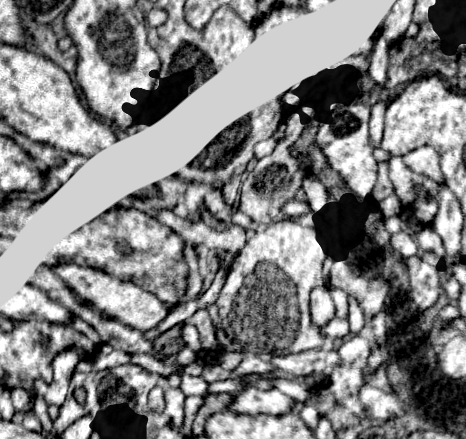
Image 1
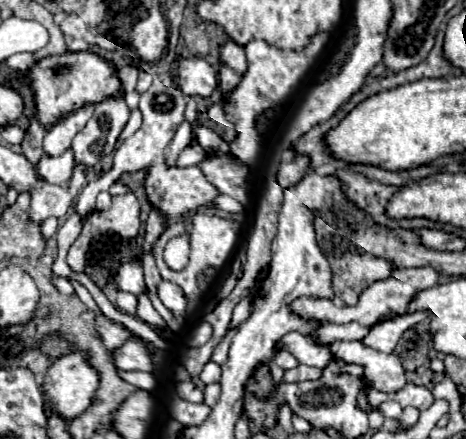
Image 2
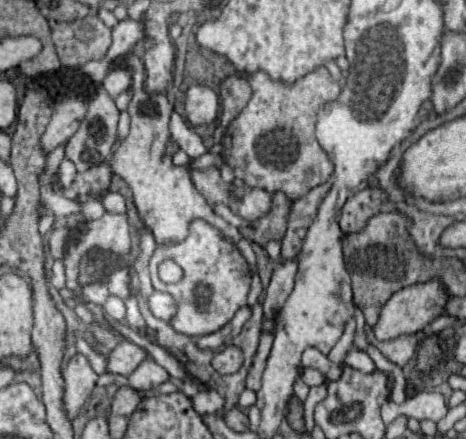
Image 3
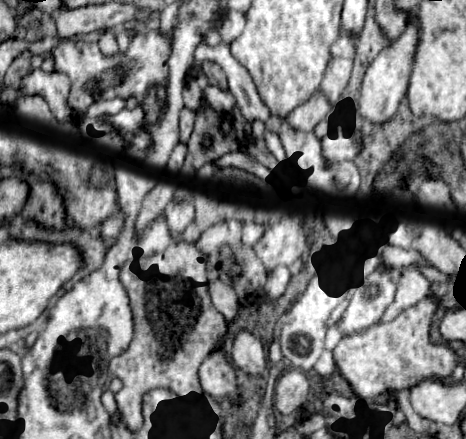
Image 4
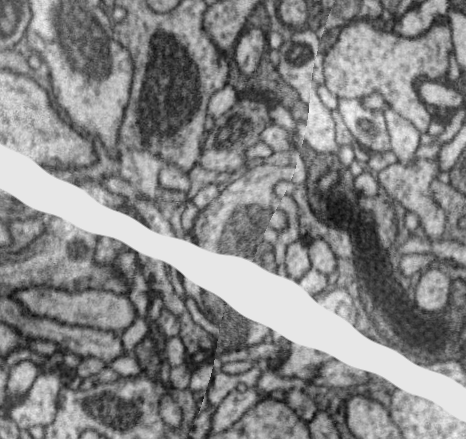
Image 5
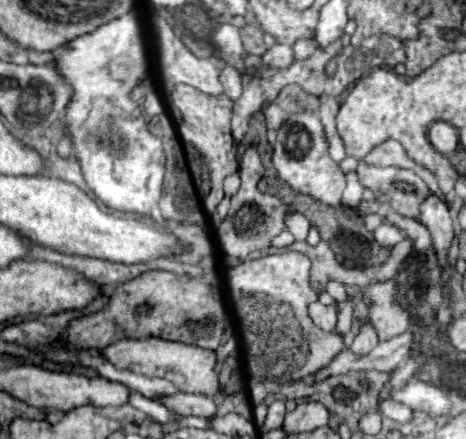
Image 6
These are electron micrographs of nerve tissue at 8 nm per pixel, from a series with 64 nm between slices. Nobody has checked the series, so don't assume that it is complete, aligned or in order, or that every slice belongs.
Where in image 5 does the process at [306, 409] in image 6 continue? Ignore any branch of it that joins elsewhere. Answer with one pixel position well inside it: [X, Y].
[224, 416]

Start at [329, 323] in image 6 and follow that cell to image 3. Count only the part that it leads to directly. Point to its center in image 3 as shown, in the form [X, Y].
[163, 305]

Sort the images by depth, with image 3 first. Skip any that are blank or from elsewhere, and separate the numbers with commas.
3, 2, 4, 5, 1, 6

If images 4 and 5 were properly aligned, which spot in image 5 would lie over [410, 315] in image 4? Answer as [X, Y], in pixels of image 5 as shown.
[399, 104]

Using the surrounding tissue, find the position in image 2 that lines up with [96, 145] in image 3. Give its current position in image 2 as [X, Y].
[108, 137]

